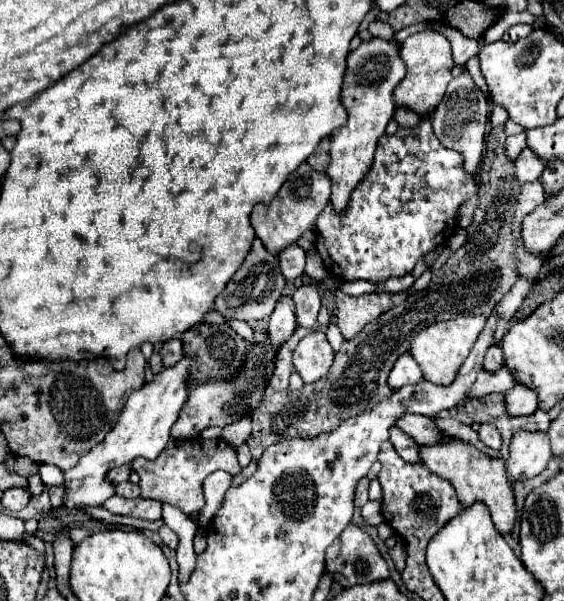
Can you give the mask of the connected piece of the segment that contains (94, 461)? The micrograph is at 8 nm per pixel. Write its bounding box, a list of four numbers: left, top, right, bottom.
[64,355,192,509]

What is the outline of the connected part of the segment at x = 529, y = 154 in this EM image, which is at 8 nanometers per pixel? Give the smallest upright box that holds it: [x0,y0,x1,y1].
[516,147,544,183]

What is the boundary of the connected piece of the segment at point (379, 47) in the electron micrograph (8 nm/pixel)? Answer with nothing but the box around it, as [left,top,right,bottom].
[326,39,406,211]

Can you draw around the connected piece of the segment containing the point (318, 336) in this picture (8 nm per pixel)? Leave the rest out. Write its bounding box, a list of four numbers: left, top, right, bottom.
[294,329,332,383]

